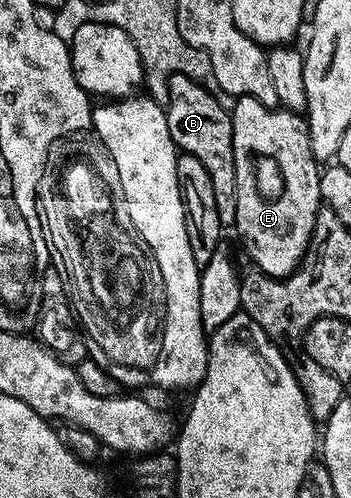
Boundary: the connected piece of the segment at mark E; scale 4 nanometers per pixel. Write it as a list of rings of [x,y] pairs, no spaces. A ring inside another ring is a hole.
[[[238,97],[231,106],[233,115],[233,151],[235,152],[235,188],[237,203],[236,233],[241,233],[245,250],[256,269],[267,276],[288,278],[295,273],[305,257],[313,238],[317,211],[322,209],[321,170],[311,150],[308,121],[300,113],[263,105],[254,98]]]

